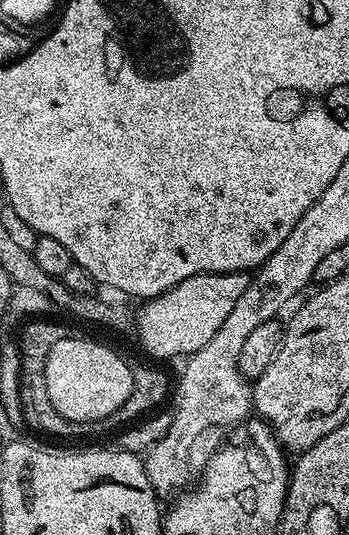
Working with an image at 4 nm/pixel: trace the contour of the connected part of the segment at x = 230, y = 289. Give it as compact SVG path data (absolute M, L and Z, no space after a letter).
M245 272L193 274L193 278L177 282L168 292L150 297L144 303L147 305L137 312L137 330L139 326L139 340L144 350L159 360L170 356L186 358L201 350L201 346L206 346L209 338L217 334L225 318L229 318L233 305L245 294L250 281L251 276Z

